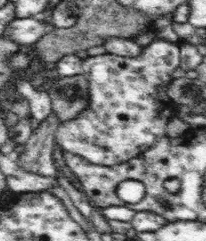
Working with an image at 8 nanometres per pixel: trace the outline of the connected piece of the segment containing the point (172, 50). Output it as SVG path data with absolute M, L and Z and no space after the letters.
M155 38L150 45L142 49L140 57L130 58L104 53L83 61L81 74L88 82L89 105L78 114L76 120L62 123L56 131L55 143L58 143L64 152L78 154L91 164L110 167L138 157L152 148L162 137L166 137L166 126L176 116L175 106L169 99L167 89L172 79L172 72L181 63L179 43L172 44Z

